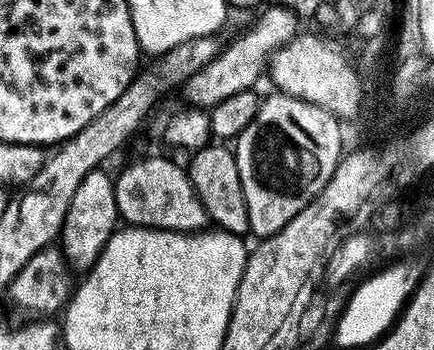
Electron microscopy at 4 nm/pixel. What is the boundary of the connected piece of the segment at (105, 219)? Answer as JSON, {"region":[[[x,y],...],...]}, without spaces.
{"region":[[[98,168],[90,172],[90,176],[86,176],[86,180],[78,184],[74,197],[70,199],[70,208],[66,208],[66,220],[60,229],[58,246],[64,251],[68,268],[73,272],[87,272],[92,269],[102,248],[106,248],[110,236],[116,233],[121,221],[116,184],[113,175],[108,175],[106,171],[107,169]]]}

